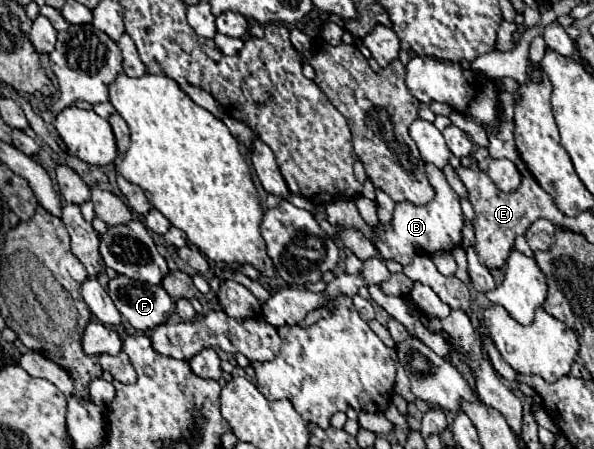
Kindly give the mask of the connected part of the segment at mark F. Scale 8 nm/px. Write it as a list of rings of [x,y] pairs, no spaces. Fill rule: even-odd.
[[[116,276],[108,282],[108,296],[120,314],[136,330],[152,330],[164,324],[174,312],[174,300],[162,286],[152,286],[128,276]]]

